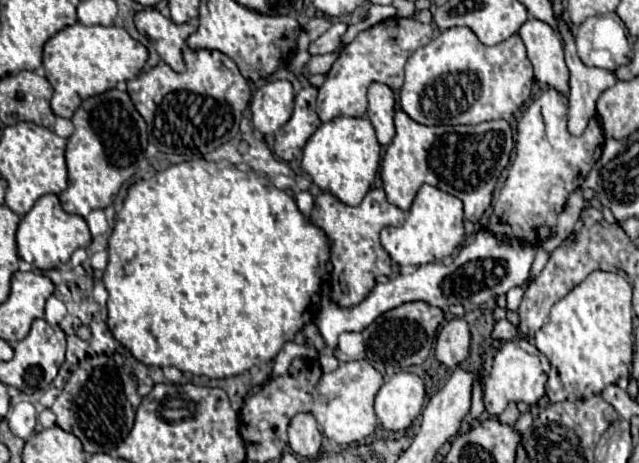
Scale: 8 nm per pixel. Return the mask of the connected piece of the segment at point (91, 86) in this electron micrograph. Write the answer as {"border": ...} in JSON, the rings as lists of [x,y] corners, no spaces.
{"border":[[[76,22],[54,34],[44,44],[44,70],[54,88],[52,112],[62,118],[72,118],[78,106],[96,94],[112,90],[122,80],[132,80],[140,74],[148,60],[148,50],[136,42],[120,26],[84,26]]]}

